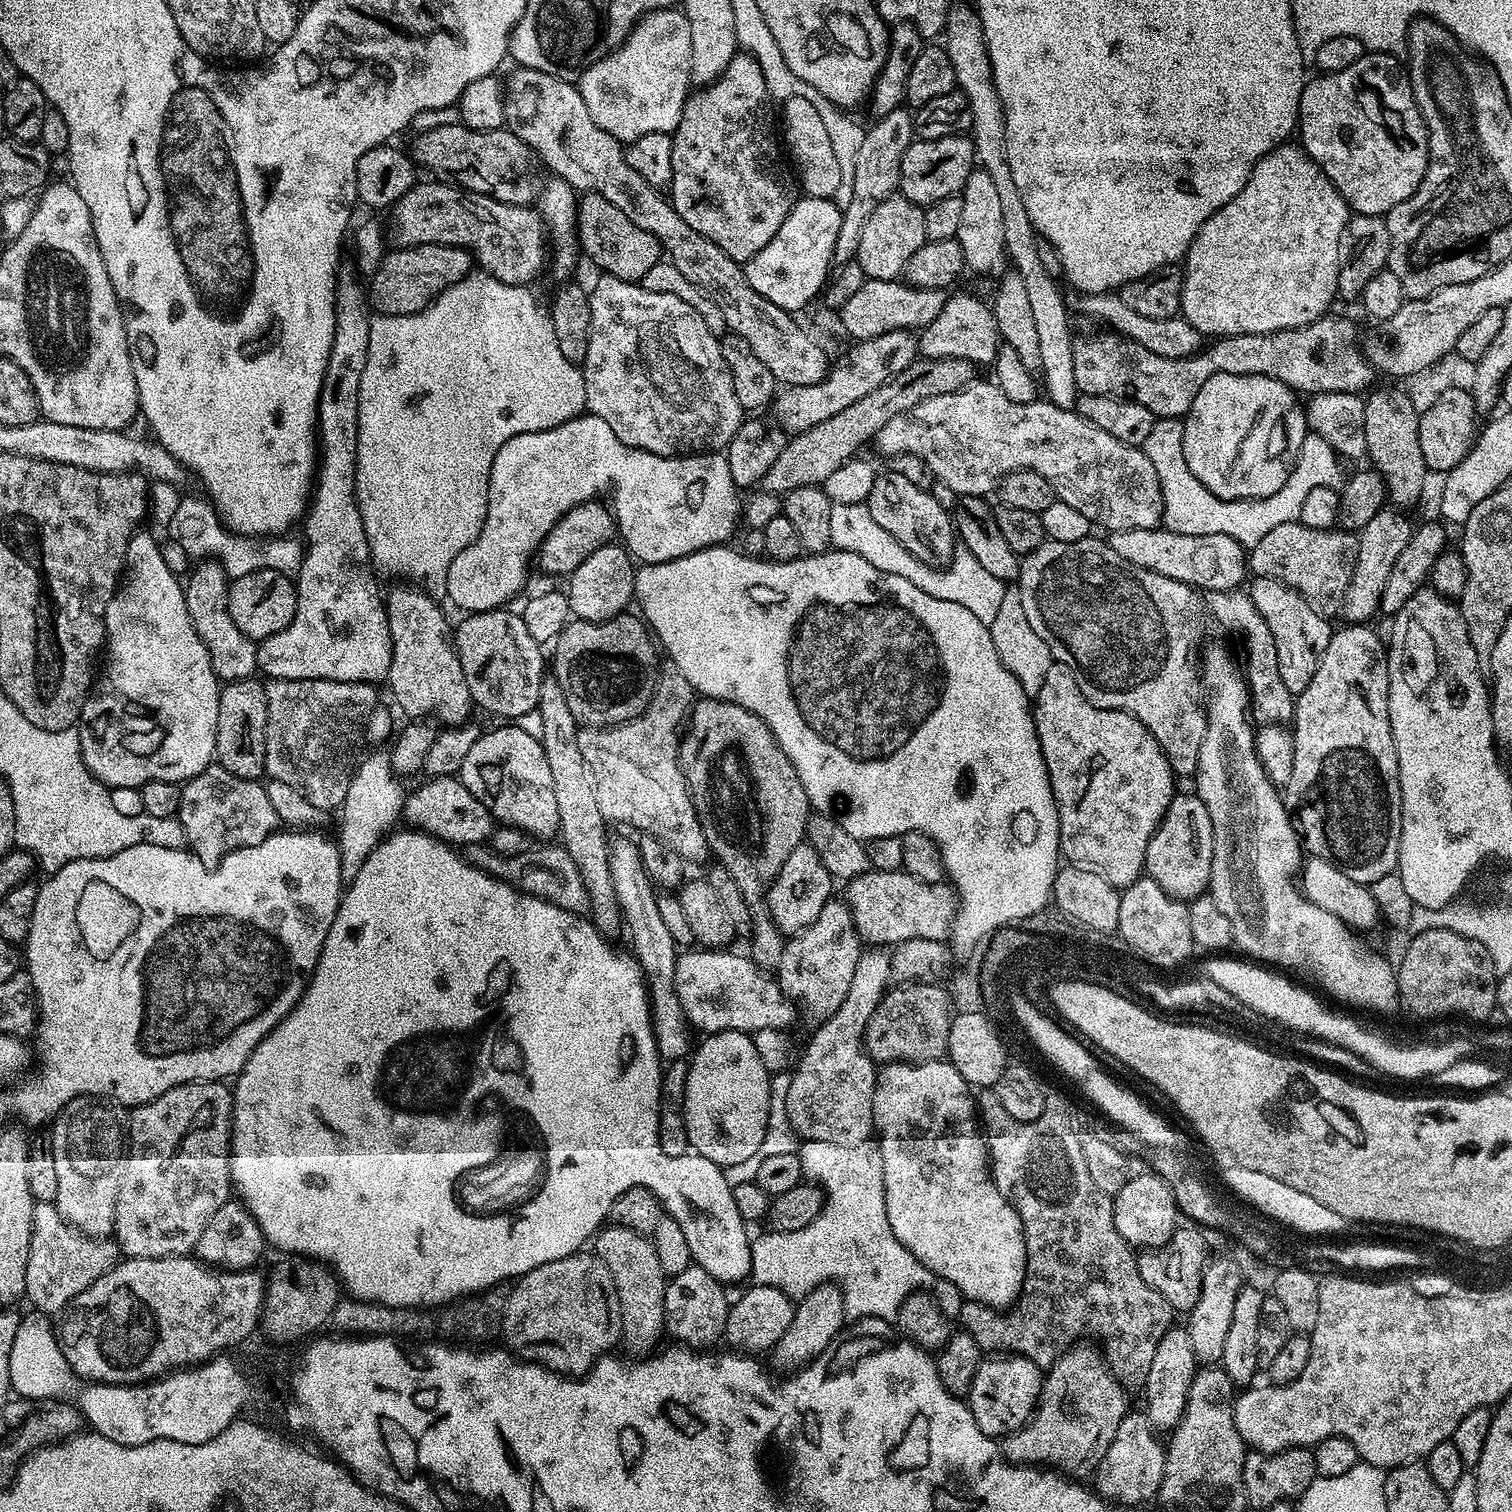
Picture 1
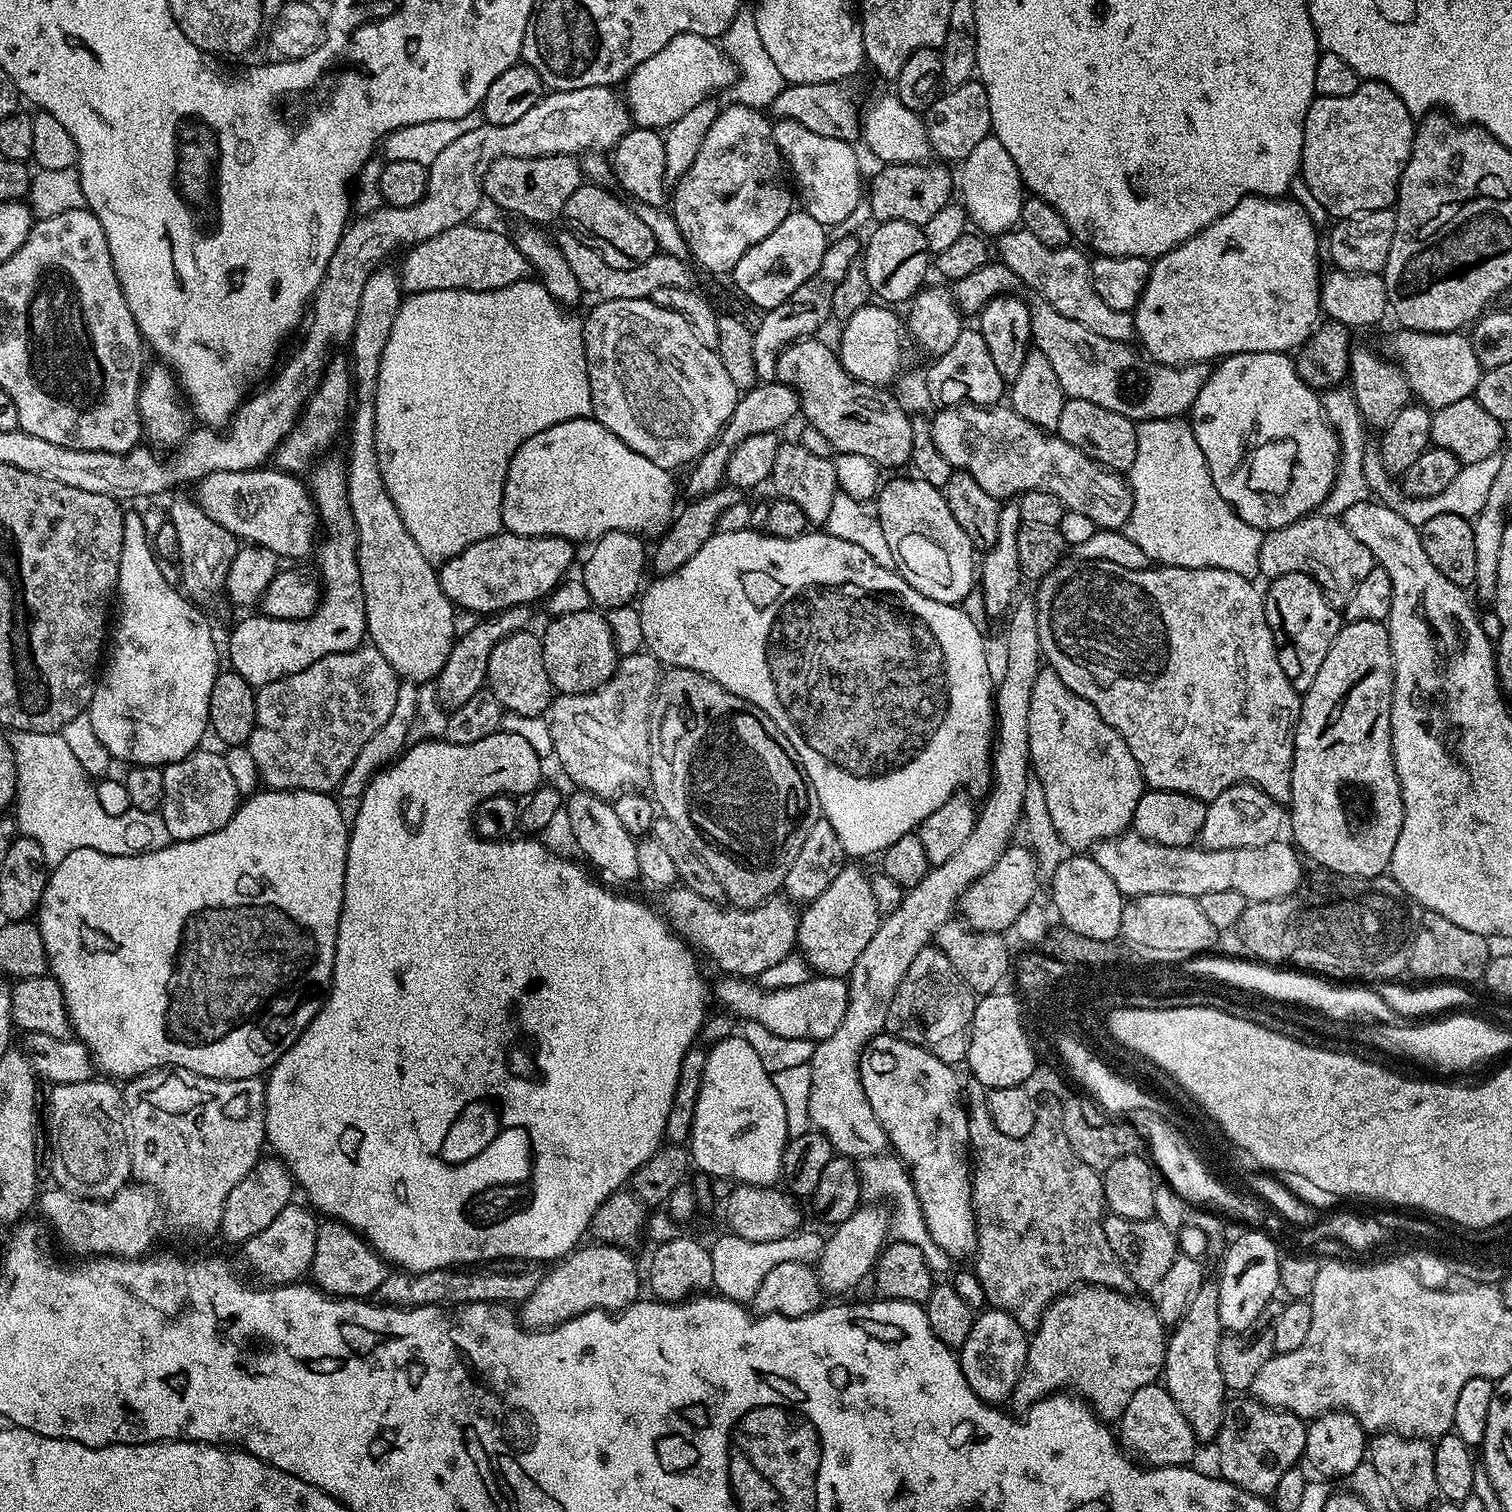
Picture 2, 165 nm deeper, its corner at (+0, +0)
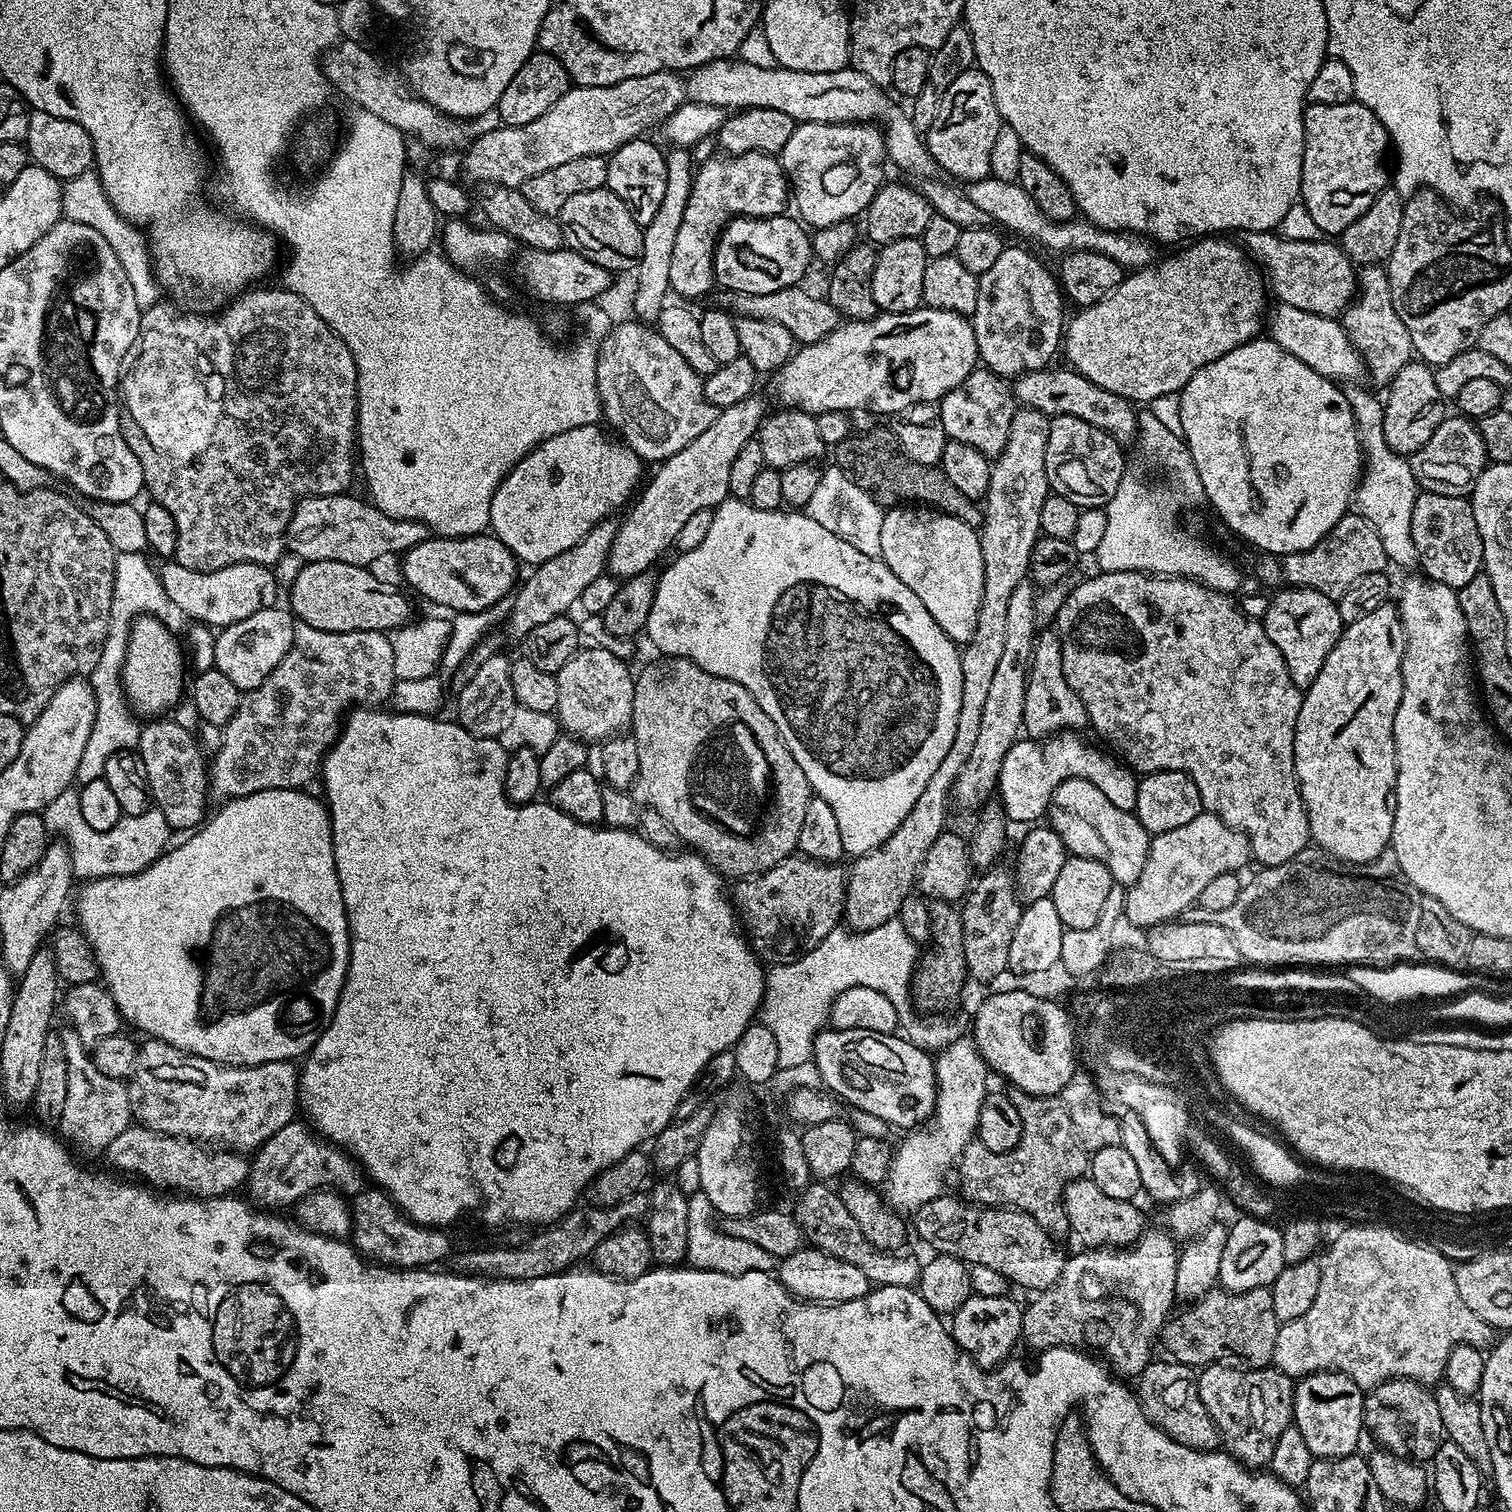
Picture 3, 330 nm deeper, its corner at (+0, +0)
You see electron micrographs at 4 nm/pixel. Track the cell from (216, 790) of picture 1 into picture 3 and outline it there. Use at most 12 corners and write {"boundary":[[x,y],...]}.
{"boundary":[[172,718],[141,727],[151,803],[169,829],[209,811],[197,737]]}

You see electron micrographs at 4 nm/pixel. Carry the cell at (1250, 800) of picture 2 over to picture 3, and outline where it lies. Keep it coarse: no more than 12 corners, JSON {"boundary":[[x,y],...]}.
{"boundary":[[1214,812],[1151,837],[1123,919],[1175,921],[1213,878],[1239,873],[1248,837]]}

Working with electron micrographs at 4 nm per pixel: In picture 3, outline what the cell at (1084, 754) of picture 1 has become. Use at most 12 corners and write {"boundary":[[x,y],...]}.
{"boundary":[[1060,637],[1032,647],[1024,728],[1032,738],[1088,727],[1062,670]]}

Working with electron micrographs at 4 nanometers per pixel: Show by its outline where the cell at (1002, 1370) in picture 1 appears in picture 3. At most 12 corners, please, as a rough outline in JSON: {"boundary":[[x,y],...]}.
{"boundary":[[971,1295],[950,1331],[979,1368],[1021,1343],[1024,1308],[1011,1295]]}

